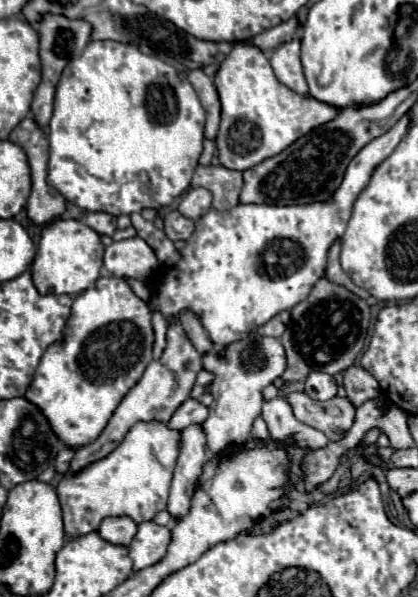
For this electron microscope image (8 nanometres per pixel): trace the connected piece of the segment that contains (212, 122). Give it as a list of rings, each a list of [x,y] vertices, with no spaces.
[[[201,69],[189,71],[187,77],[189,77],[191,85],[197,89],[197,95],[199,95],[201,103],[203,103],[203,109],[207,111],[205,137],[207,139],[215,139],[217,129],[219,129],[219,113],[221,113],[221,103],[219,103],[219,95],[217,95],[215,83]]]

